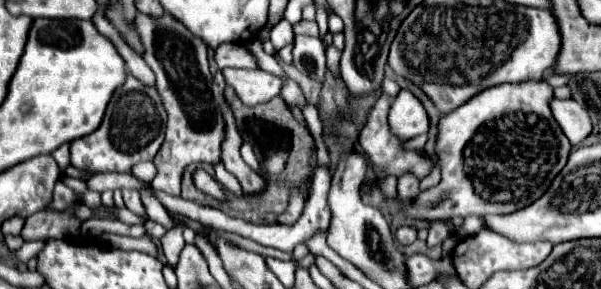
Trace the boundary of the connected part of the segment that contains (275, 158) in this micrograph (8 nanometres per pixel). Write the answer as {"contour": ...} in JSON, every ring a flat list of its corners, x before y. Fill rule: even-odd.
{"contour":[[231,86,225,88,225,100,233,110,237,128,243,136,245,142,249,142,255,150,255,156,261,164,261,168,265,170,265,190,263,194,255,194,255,196,227,196,227,202,219,202,217,198,211,198,203,192,199,192,193,184,193,172,199,168,197,164,191,164,191,168,183,174,183,192,181,196,185,200,193,200,197,204,203,206,215,206,221,208,223,212,243,218,247,222,253,224,275,224,277,216,283,214,287,210,289,204,289,190,293,186,297,186,303,192,303,198,307,198,307,180,313,178,313,168,311,168,311,152,315,148,313,136,309,134,307,128,303,128,301,124,297,124,297,120,293,118,293,114,287,110,285,100,281,96,271,98,265,104,257,104,257,106,245,106,239,96,235,96,235,92,231,90]]}

